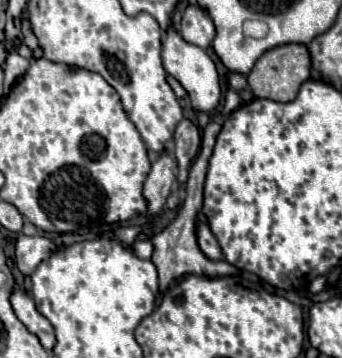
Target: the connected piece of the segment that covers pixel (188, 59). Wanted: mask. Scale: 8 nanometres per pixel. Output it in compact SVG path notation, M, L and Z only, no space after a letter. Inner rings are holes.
M169 23L161 39L161 59L163 59L163 67L167 69L167 73L173 75L187 89L195 111L211 111L217 107L219 97L221 97L221 87L219 87L219 75L217 75L215 63L201 47L187 43L181 37L181 33L173 27L173 23Z

